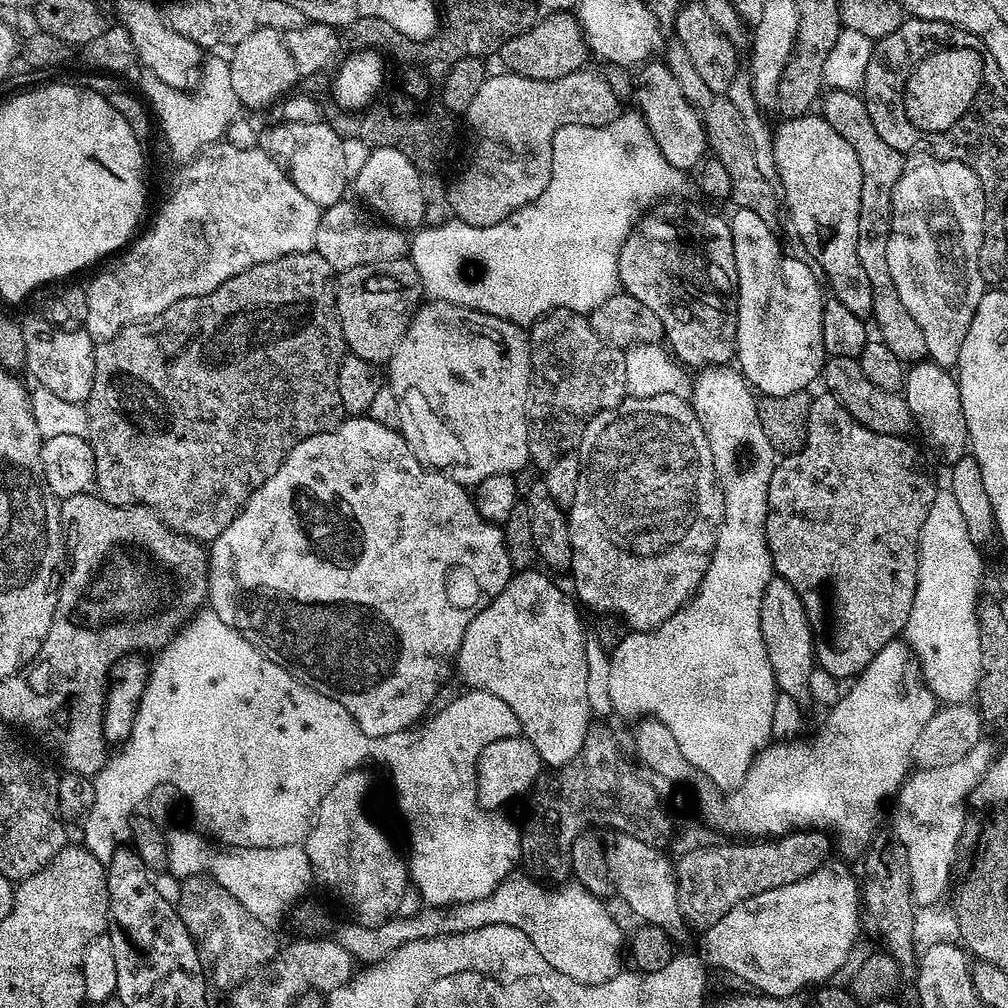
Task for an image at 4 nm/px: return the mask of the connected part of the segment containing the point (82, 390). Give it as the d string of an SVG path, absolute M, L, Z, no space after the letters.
M47 315L28 316L22 320L24 329L24 362L32 371L35 383L41 388L58 394L66 402L84 404L94 386L96 344L90 333L74 328L58 328Z

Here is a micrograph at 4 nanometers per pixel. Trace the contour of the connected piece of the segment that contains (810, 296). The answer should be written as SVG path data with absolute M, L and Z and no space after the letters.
M736 208L733 213L730 223L738 270L734 360L739 375L764 396L811 389L823 373L826 359L822 342L825 289L822 284L820 289L817 273L807 259L799 260L784 252L779 238L772 233L773 225L758 218L754 210Z

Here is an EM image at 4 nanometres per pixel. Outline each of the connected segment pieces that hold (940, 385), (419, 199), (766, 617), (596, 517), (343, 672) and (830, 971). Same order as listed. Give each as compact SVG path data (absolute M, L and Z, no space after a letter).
M925 358L907 369L902 395L908 403L915 427L918 432L920 428L925 442L945 460L945 465L957 464L970 448L957 377L949 369Z
M379 146L371 149L367 153L368 156L360 164L360 169L354 172L354 192L358 197L361 205L367 206L381 221L387 222L393 228L401 230L416 230L425 223L424 220L424 188L420 185L422 181L422 173L419 172L410 162L410 158L406 158L406 154L400 152L399 147Z
M772 579L760 599L760 629L762 642L766 642L766 658L770 658L770 670L774 674L777 689L791 696L801 712L808 712L814 704L810 690L812 671L818 665L814 655L814 625L808 619L808 611L790 582Z
M674 393L657 394L650 398L625 398L618 406L602 410L596 415L586 426L584 437L578 445L580 458L578 486L571 504L566 508L572 547L570 575L576 583L574 596L583 607L585 604L586 607L600 612L596 614L611 614L623 621L629 629L637 632L649 632L652 628L657 628L696 595L708 569L708 560L712 557L712 551L716 549L716 536L720 533L720 524L724 521L724 493L720 491L718 472L716 476L716 456L712 453L711 442L708 441L710 432L705 421L701 417L699 420L696 415L697 409L687 399L676 397Z
M365 414L346 418L334 430L314 434L310 438L298 442L298 446L294 446L294 450L290 450L290 454L282 462L282 466L278 466L278 470L274 470L272 477L246 501L243 510L234 518L234 522L230 522L230 526L226 526L226 530L222 530L222 534L218 534L218 538L211 541L210 551L208 552L207 603L212 611L218 614L218 618L222 618L222 622L226 622L226 626L241 632L263 656L270 658L278 666L282 666L294 679L305 684L307 688L314 689L318 694L326 694L326 698L334 698L334 702L338 702L338 706L342 706L353 716L354 722L366 735L370 737L384 736L398 734L399 731L406 731L421 723L422 717L420 715L431 706L432 699L439 694L440 684L447 682L448 675L453 675L456 655L460 653L460 643L466 634L466 626L470 626L470 622L474 617L486 606L490 606L490 602L494 598L498 598L498 594L502 594L502 590L508 585L508 581L512 579L513 575L514 569L510 562L510 554L506 554L504 529L501 525L492 524L486 518L482 518L482 514L478 514L473 493L465 485L454 482L450 477L445 476L443 471L433 470L420 461L412 453L412 448L404 441L403 435L397 429L382 426L382 422L374 422Z
M825 866L798 882L790 882L786 886L778 886L774 890L762 890L762 894L754 894L750 898L738 902L738 906L726 910L726 914L722 914L722 918L718 918L718 922L703 929L704 956L714 967L721 968L722 971L729 972L730 975L737 976L740 980L745 980L752 987L749 989L755 990L759 995L792 998L795 997L795 992L800 992L803 988L810 987L809 989L811 989L813 986L820 986L831 981L828 979L847 962L848 955L851 954L852 947L856 944L856 935L860 932L860 916L862 920L862 892L858 887L857 877L855 880L850 873L843 872L840 868L832 869L831 866Z

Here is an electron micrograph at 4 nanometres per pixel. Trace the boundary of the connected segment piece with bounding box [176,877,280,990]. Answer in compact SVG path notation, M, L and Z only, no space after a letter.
M203 877L183 881L177 912L199 952L199 958L213 987L233 989L266 967L280 949L275 932L259 922L233 895Z

